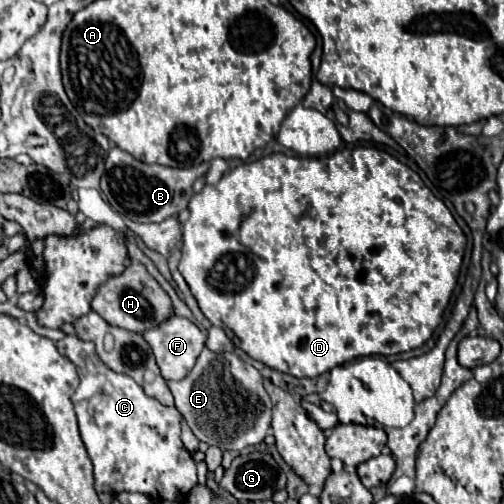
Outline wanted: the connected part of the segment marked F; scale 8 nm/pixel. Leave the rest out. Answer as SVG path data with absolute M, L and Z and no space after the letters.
M170 317L156 329L146 331L144 339L152 347L166 381L184 379L206 343L206 335L184 317Z

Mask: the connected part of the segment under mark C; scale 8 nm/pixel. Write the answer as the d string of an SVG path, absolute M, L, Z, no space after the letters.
M64 337L56 347L78 367L80 385L72 401L82 441L94 465L94 489L98 493L144 493L152 499L184 503L188 491L198 481L196 463L180 441L180 411L148 397L132 377L108 369L98 359L92 343L78 337Z

